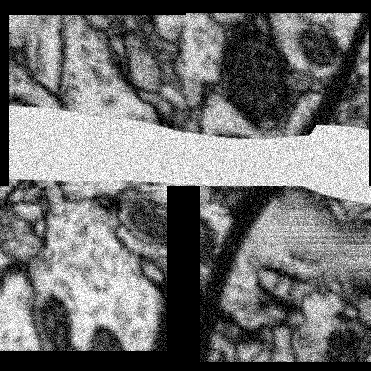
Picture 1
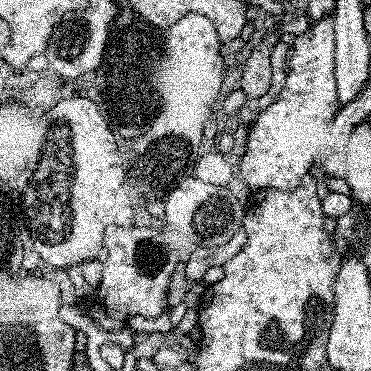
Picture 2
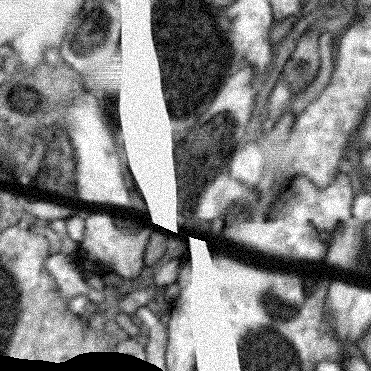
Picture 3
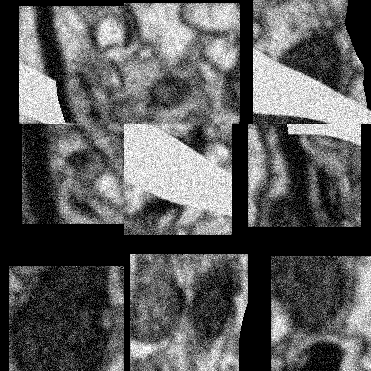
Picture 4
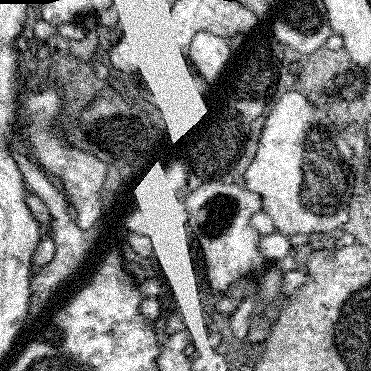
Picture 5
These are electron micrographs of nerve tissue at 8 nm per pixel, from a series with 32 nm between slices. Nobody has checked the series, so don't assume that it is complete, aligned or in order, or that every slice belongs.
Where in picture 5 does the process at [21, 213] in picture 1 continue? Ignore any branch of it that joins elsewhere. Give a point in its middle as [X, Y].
[45, 253]

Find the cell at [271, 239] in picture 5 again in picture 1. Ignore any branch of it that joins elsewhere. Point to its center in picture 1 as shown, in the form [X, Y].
[269, 278]

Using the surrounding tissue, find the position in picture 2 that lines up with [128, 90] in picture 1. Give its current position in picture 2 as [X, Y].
[275, 99]

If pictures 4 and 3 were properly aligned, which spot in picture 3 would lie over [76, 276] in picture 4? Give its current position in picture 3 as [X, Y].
[175, 17]

